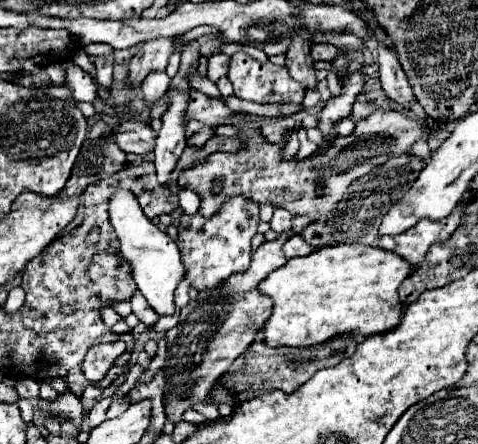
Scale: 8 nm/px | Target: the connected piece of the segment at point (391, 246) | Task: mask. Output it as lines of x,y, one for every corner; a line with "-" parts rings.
461,204
455,208
455,212
451,212
443,220
419,220
419,224
415,224
403,234
379,236
375,244
387,252
395,252
411,266
417,266
419,262
425,260
429,246
435,242
439,244
445,242
459,224
461,224

